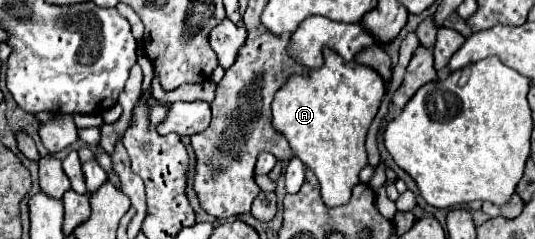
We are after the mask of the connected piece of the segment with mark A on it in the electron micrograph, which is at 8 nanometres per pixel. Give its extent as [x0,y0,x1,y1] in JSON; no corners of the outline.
[272,50,384,206]

